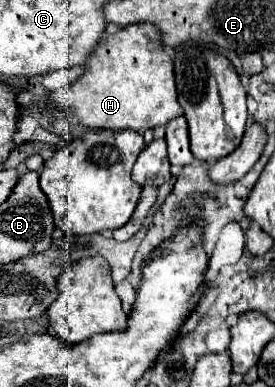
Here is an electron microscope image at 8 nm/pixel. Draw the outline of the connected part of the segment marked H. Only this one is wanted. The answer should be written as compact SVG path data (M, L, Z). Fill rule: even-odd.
M126 25L114 35L106 35L90 53L84 73L64 89L50 93L52 105L80 119L90 129L146 131L166 125L184 111L178 105L174 67L164 51L160 31L154 25Z

